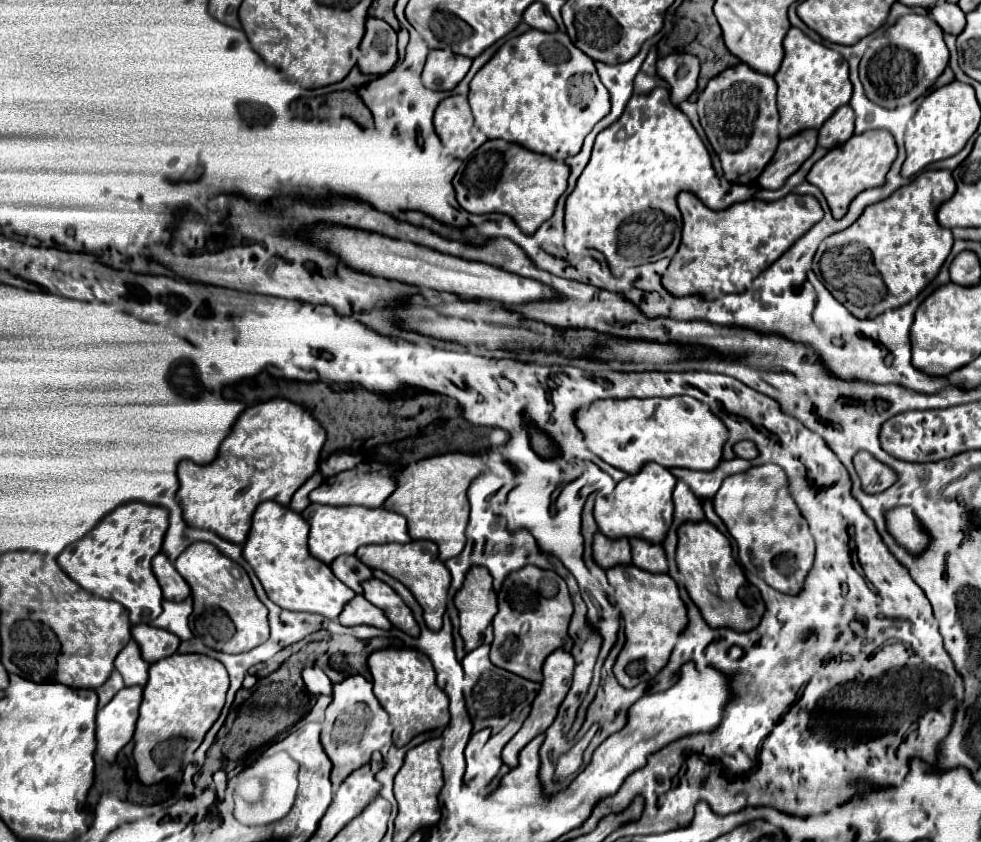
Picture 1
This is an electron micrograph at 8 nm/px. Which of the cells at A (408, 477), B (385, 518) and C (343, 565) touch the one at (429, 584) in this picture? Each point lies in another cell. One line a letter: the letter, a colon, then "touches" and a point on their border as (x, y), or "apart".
A: touches (435, 543)
B: touches (382, 543)
C: touches (363, 562)

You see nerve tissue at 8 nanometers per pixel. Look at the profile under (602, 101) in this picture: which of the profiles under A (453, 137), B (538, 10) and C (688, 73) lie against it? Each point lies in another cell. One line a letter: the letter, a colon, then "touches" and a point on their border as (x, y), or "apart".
A: touches (473, 119)
B: touches (543, 30)
C: apart

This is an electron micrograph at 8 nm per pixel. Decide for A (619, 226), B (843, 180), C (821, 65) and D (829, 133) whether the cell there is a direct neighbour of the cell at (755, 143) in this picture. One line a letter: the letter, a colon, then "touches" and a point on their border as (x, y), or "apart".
A: touches (737, 183)
B: apart
C: touches (777, 107)
D: apart

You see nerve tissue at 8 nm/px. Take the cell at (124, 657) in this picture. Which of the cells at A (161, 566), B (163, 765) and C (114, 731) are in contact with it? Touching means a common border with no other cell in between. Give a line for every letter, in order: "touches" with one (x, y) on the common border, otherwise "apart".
A: apart
B: touches (147, 675)
C: touches (134, 685)

